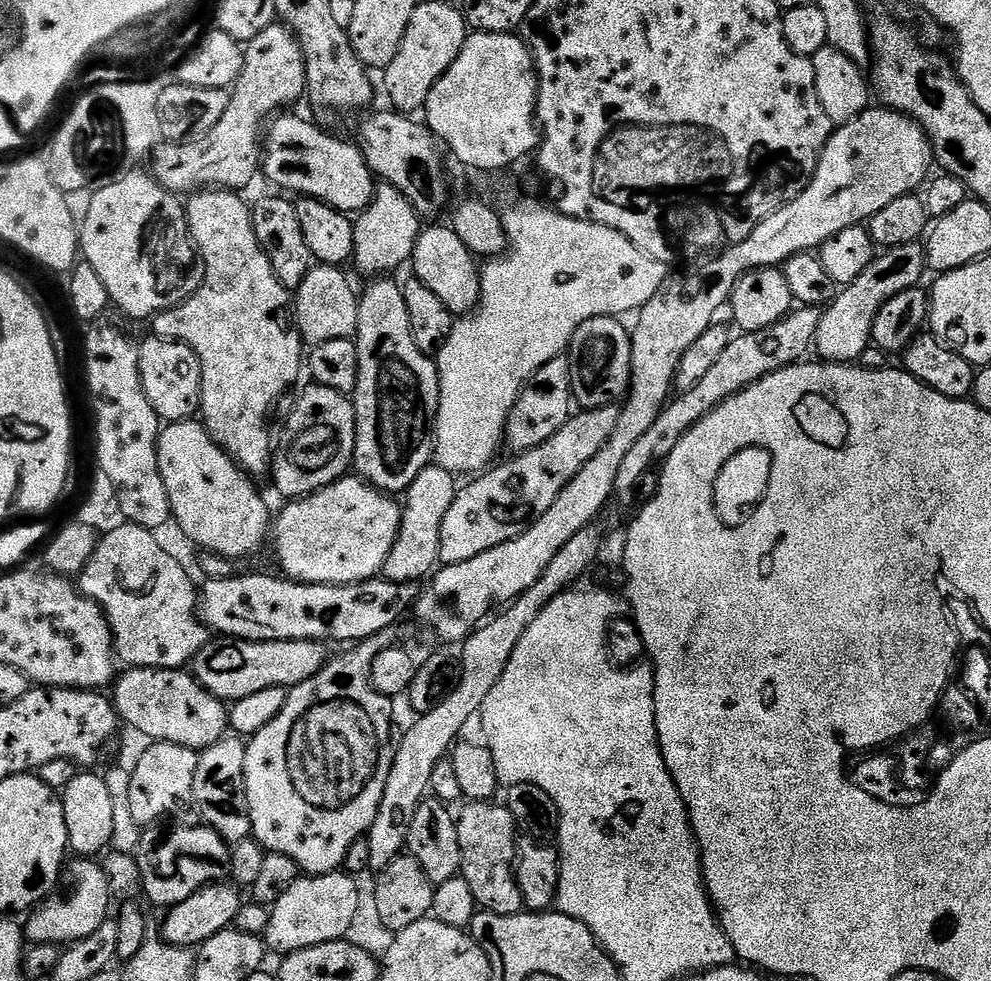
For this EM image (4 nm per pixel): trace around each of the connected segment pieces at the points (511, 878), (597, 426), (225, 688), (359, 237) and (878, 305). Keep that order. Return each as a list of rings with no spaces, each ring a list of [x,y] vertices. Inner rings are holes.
[[[477,800],[465,803],[460,816],[455,817],[458,830],[458,846],[462,846],[460,875],[477,905],[485,912],[499,916],[517,916],[525,911],[524,899],[516,885],[514,865],[518,855],[518,829],[510,810],[503,804]]]
[[[619,407],[589,408],[569,416],[566,426],[554,434],[542,446],[521,452],[505,464],[497,463],[479,473],[468,485],[457,491],[454,503],[442,521],[442,542],[440,543],[440,564],[470,562],[510,538],[518,538],[530,526],[554,506],[558,494],[606,446],[614,426],[618,426]]]
[[[212,638],[202,651],[196,655],[190,668],[197,682],[218,699],[235,702],[250,698],[250,694],[258,694],[271,688],[287,688],[289,690],[314,678],[323,670],[326,663],[325,645],[315,640],[275,640],[274,642],[250,642],[249,640],[233,640],[231,638]]]
[[[383,182],[375,185],[372,202],[355,217],[353,223],[353,257],[356,268],[368,278],[380,278],[391,268],[409,263],[414,246],[422,231],[422,217],[412,204],[394,186]]]
[[[923,243],[904,244],[900,248],[881,251],[872,259],[870,266],[866,266],[866,270],[862,270],[862,274],[858,274],[852,284],[843,285],[832,299],[832,303],[821,311],[814,345],[815,351],[820,351],[819,359],[830,364],[856,364],[859,356],[873,343],[872,331],[879,311],[890,302],[890,298],[917,287],[924,272],[926,273],[926,248]]]

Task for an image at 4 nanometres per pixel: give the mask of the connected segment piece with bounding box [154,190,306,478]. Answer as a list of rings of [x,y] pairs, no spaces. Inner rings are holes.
[[[201,190],[189,199],[192,201],[187,201],[188,226],[202,257],[204,279],[200,289],[184,303],[154,317],[154,332],[165,340],[188,344],[194,350],[202,370],[199,411],[202,423],[213,442],[228,453],[249,477],[257,478],[269,471],[272,462],[274,436],[268,433],[272,403],[299,378],[300,368],[302,372],[306,364],[306,345],[295,327],[287,328],[279,320],[287,308],[289,311],[290,292],[282,287],[274,274],[274,266],[270,266],[270,258],[266,258],[254,234],[252,208],[244,205],[240,196],[243,195],[232,190]]]

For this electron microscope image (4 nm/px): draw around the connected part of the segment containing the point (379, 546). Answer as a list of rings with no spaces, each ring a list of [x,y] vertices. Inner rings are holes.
[[[348,474],[334,481],[330,486],[312,493],[311,496],[302,496],[293,499],[280,512],[280,517],[275,517],[270,528],[270,544],[276,547],[276,560],[280,563],[279,571],[289,580],[295,580],[298,584],[360,584],[363,580],[375,580],[383,573],[386,558],[390,558],[390,550],[394,550],[394,542],[398,538],[400,529],[401,505],[396,504],[391,495],[385,494],[378,488],[373,488],[366,480],[361,480],[359,475]]]

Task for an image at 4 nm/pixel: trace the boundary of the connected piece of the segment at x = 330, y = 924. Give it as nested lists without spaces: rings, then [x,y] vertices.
[[[343,870],[325,876],[301,875],[290,890],[286,890],[286,894],[271,905],[270,926],[266,926],[262,937],[267,951],[287,954],[345,939],[360,912],[360,888],[356,880],[355,875]]]

